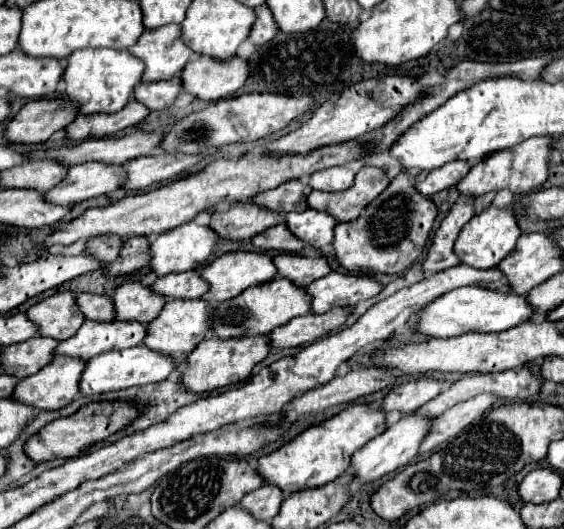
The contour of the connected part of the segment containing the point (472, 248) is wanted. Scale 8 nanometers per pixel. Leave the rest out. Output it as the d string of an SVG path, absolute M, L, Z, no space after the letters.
M511 202L507 206L487 206L481 214L475 214L465 228L461 230L457 242L455 242L455 252L461 258L463 264L473 266L473 268L493 268L501 262L501 258L505 258L507 254L513 252L513 248L517 246L517 238L521 236L521 228L517 222L517 212L515 208L521 208L521 202Z

